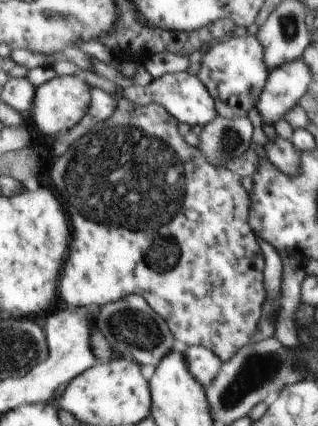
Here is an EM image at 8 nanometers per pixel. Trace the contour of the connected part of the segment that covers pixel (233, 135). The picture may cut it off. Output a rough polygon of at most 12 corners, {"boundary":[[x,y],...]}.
{"boundary":[[218,115],[198,147],[220,169],[250,149],[250,118]]}

